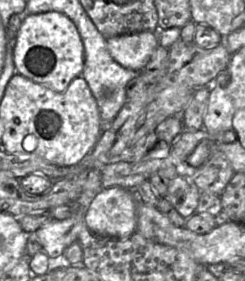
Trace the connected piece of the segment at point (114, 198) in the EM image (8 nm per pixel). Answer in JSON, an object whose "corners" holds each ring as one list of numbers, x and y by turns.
{"corners":[[109,187,91,202,84,223,98,236,125,239,137,231,136,201,132,190]]}

